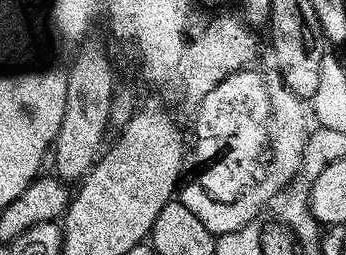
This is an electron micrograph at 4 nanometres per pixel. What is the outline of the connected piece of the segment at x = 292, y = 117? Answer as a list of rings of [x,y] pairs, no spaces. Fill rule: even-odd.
[[[276,70],[266,71],[263,74],[263,80],[266,84],[270,106],[268,120],[270,160],[265,178],[255,188],[241,194],[233,202],[214,201],[198,182],[191,182],[187,185],[184,183],[177,192],[177,199],[185,206],[189,206],[189,210],[193,210],[193,214],[197,214],[197,218],[201,218],[201,226],[208,228],[213,234],[236,232],[241,230],[241,226],[249,226],[249,222],[253,222],[253,218],[257,218],[257,214],[261,214],[263,207],[282,188],[288,187],[291,181],[300,175],[303,166],[303,155],[307,149],[309,135],[309,127],[307,128],[308,105],[303,98],[297,97],[292,90],[289,90]]]

